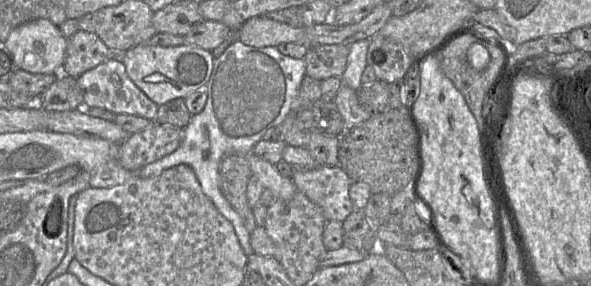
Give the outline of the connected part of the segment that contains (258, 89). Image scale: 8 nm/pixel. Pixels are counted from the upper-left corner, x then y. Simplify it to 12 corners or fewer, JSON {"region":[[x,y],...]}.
{"region":[[235,39],[214,57],[206,105],[179,147],[136,174],[189,165],[231,222],[220,163],[246,157],[291,113],[304,58]]}

